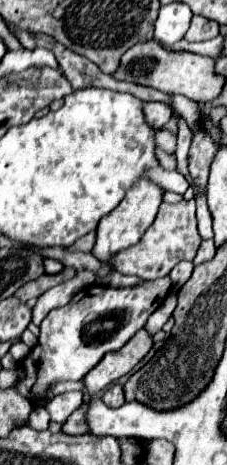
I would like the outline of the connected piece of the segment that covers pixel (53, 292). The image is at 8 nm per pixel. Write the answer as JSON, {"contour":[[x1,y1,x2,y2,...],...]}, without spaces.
{"contour":[[77,272,77,276,73,280,67,280,61,286,53,286,49,288,45,294,41,294,37,298,37,304,33,306,33,322,41,324,43,318,57,306,65,306,73,294,77,294,81,288,87,288,89,284,93,284,95,276,93,272]]}

